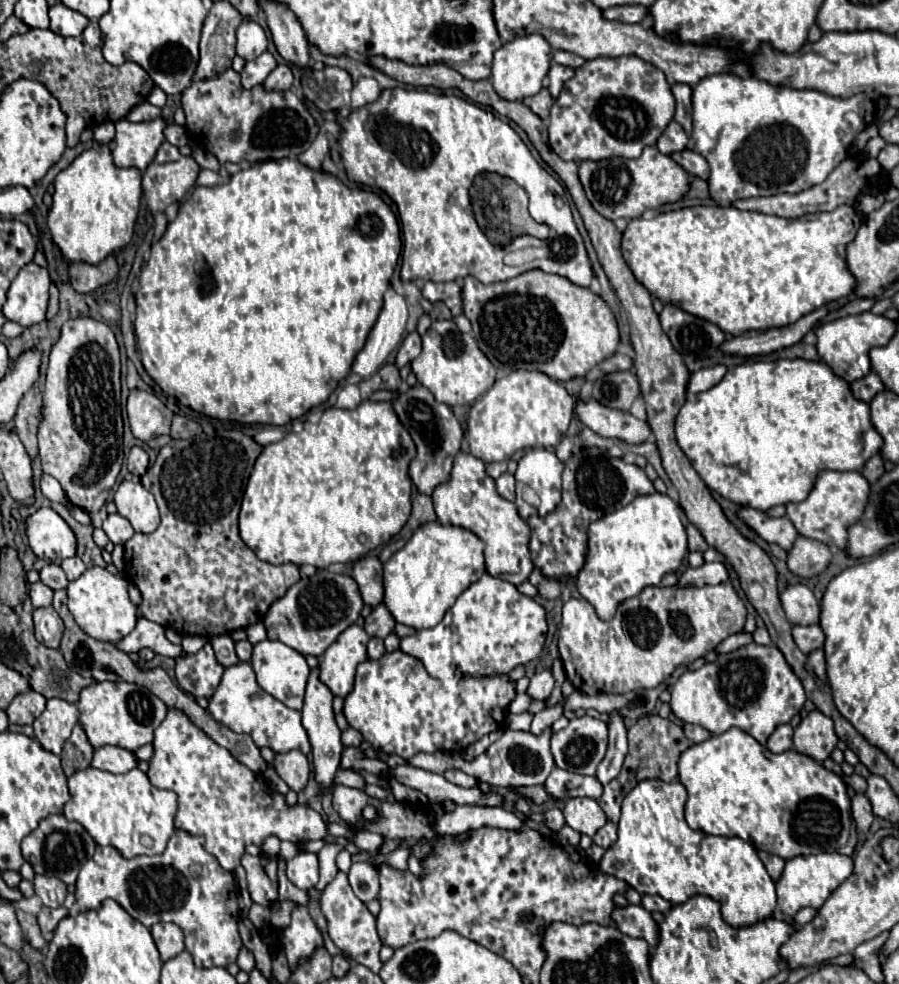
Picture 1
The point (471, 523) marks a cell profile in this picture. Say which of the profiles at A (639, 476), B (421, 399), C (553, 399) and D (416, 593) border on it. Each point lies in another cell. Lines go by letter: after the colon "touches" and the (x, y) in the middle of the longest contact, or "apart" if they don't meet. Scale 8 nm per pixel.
A: touches (528, 544)
B: touches (449, 472)
C: touches (476, 456)
D: touches (473, 533)

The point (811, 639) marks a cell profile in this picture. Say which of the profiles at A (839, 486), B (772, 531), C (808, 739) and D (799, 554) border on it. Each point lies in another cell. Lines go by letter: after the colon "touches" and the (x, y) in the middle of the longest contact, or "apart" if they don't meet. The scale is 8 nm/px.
A: apart
B: apart
C: apart
D: apart

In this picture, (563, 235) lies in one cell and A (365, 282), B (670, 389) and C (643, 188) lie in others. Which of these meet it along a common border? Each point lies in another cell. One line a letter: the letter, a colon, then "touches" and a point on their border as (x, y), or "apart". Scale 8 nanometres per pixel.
A: touches (401, 232)
B: touches (482, 106)
C: apart

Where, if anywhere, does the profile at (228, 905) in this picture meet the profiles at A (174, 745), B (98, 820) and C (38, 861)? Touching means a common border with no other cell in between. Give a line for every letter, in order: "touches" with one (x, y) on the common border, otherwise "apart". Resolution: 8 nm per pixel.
A: touches (205, 848)
B: touches (137, 855)
C: touches (85, 863)

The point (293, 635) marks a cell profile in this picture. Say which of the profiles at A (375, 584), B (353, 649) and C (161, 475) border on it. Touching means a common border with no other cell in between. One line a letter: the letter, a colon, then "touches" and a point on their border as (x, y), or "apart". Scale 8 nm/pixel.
A: touches (358, 587)
B: touches (337, 637)
C: touches (281, 596)

